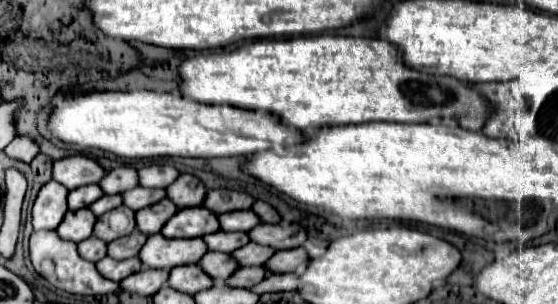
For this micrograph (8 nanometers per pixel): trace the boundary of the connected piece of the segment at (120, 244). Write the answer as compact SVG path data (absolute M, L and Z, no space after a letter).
M134 230L132 234L110 242L108 244L108 256L114 260L134 258L140 252L140 248L144 246L144 242L146 242L146 234L142 234L140 230Z

